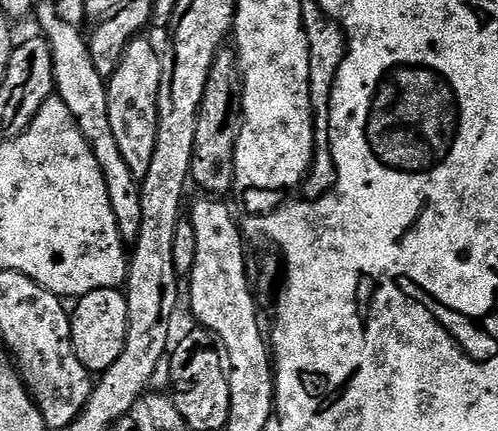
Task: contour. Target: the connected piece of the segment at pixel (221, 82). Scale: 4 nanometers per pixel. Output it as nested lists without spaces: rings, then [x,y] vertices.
[[[225,46],[217,52],[214,66],[210,66],[210,78],[206,86],[206,94],[202,98],[198,118],[198,134],[194,138],[190,177],[191,183],[197,184],[204,191],[201,193],[212,198],[227,197],[227,192],[231,193],[236,183],[234,158],[236,157],[236,139],[240,133],[241,95],[240,58],[231,47]]]

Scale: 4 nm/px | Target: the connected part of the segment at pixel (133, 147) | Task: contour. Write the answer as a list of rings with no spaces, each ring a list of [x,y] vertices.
[[[141,34],[136,39],[131,40],[128,44],[128,48],[124,51],[124,56],[120,60],[118,70],[113,76],[107,77],[106,83],[108,86],[108,105],[110,106],[110,127],[114,129],[114,139],[118,142],[118,150],[122,150],[122,158],[126,161],[126,166],[130,166],[130,174],[134,174],[137,178],[143,178],[146,174],[146,170],[150,170],[150,162],[154,159],[154,142],[158,138],[158,90],[160,89],[160,83],[162,82],[162,66],[164,61],[161,53],[156,53],[156,48],[147,40],[147,35]]]

